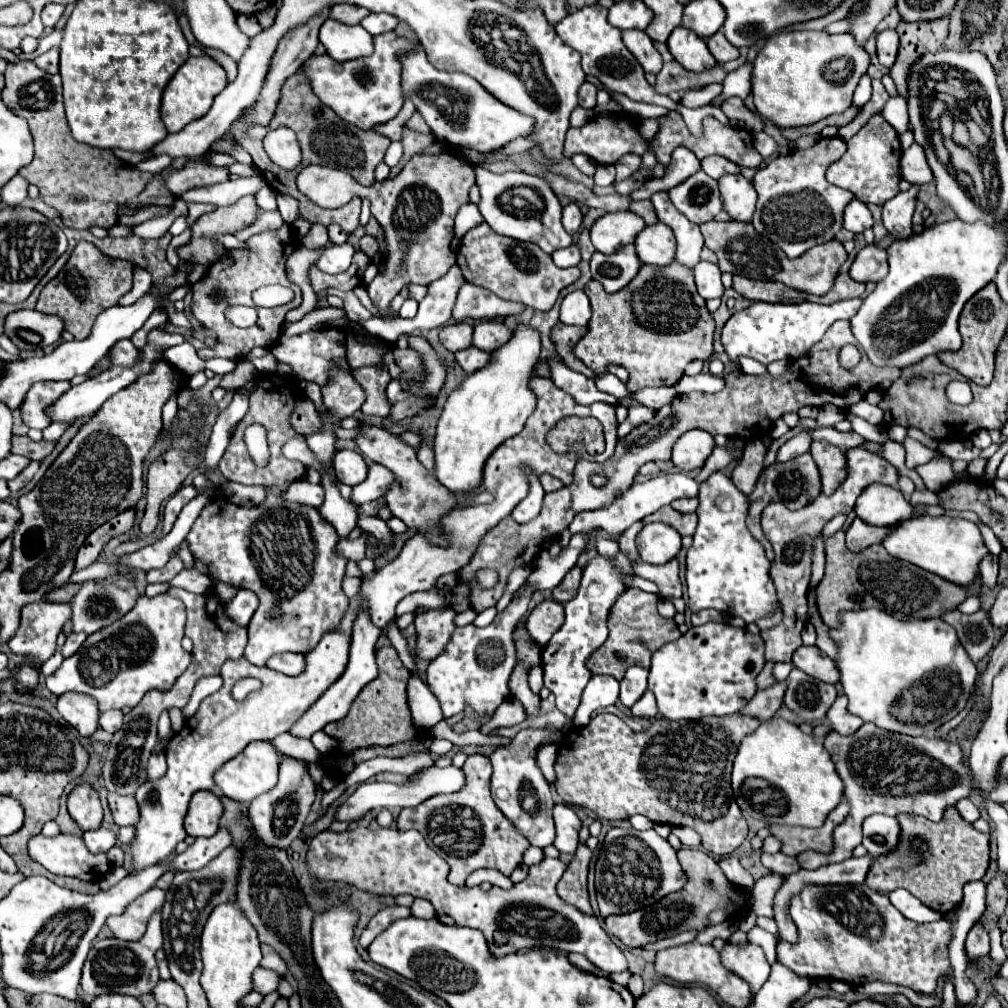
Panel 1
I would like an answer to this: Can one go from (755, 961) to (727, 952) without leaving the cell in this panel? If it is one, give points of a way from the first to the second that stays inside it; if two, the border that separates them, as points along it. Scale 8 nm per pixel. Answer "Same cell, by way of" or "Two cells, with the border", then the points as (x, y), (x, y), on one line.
Same cell, by way of (748, 962)

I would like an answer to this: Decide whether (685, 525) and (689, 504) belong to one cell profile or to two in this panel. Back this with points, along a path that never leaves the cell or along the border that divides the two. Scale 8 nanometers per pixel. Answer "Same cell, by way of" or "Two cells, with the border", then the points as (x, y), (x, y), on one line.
Two cells, with the border (671, 505), (675, 510), (678, 510), (683, 514), (696, 513)

